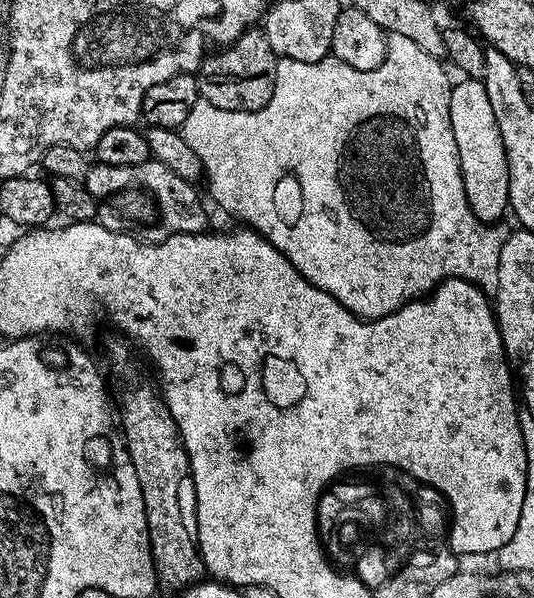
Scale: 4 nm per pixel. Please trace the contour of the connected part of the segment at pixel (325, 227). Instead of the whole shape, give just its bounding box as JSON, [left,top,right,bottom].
[180,45,504,320]

